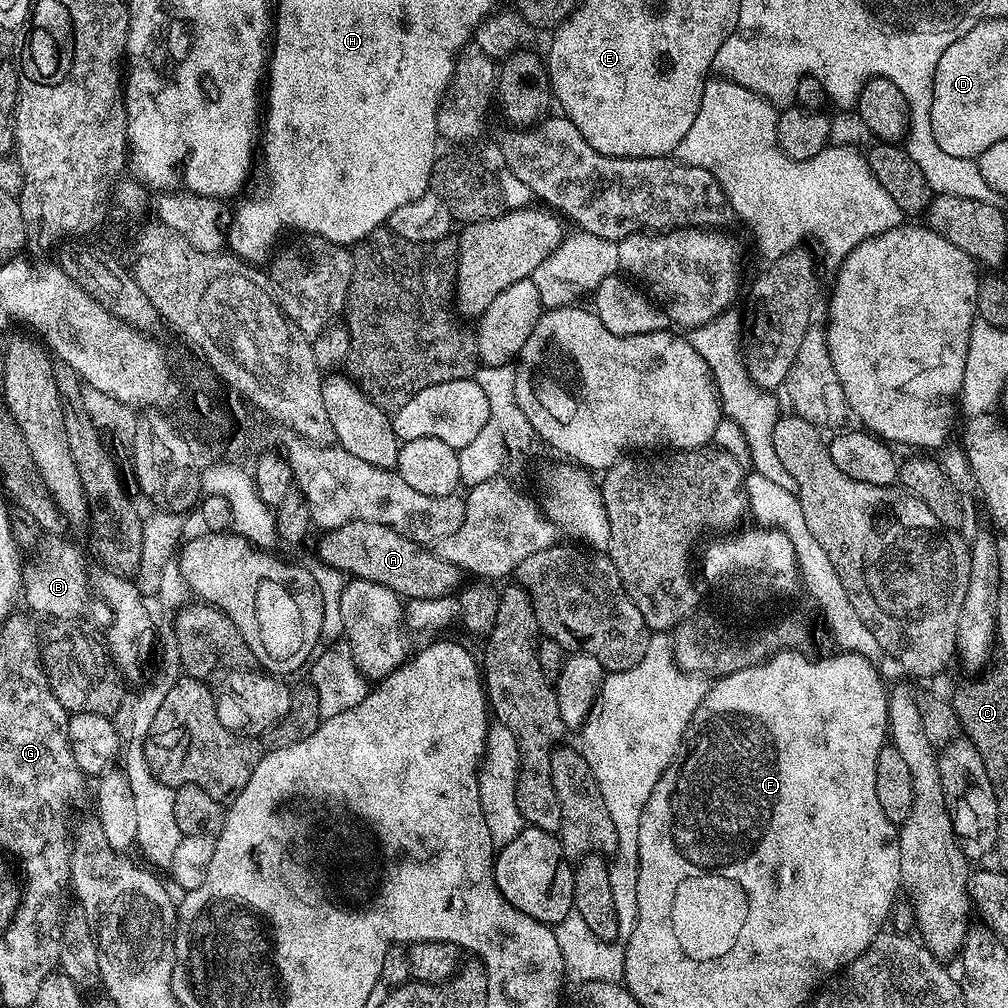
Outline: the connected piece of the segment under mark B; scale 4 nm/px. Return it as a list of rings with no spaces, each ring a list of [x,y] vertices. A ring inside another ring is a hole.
[[[56,538],[53,544],[45,543],[44,556],[40,556],[32,564],[32,569],[25,571],[22,576],[22,600],[42,615],[53,621],[75,621],[76,616],[84,612],[84,603],[88,600],[90,592],[90,576],[84,570],[84,558],[79,550],[72,544]]]

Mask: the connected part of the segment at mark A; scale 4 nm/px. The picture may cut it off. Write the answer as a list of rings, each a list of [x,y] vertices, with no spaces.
[[[346,522],[341,528],[327,529],[321,536],[324,537],[320,540],[320,560],[325,565],[358,580],[378,582],[378,586],[386,586],[401,598],[442,598],[461,587],[462,573],[458,566],[439,560],[435,551],[416,544],[390,526],[382,526],[382,522]]]

